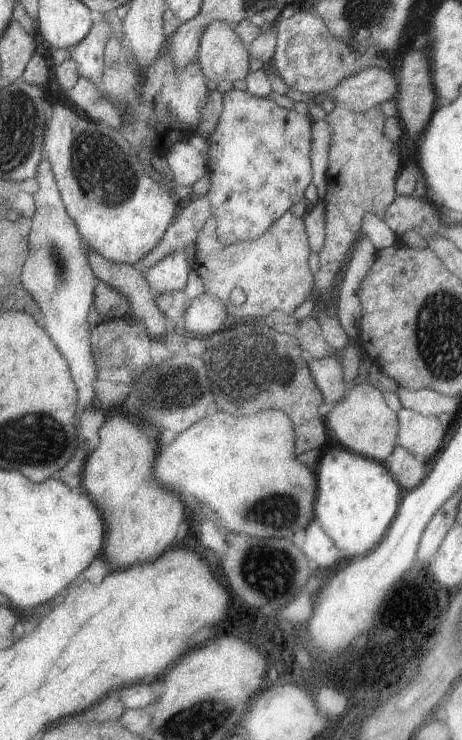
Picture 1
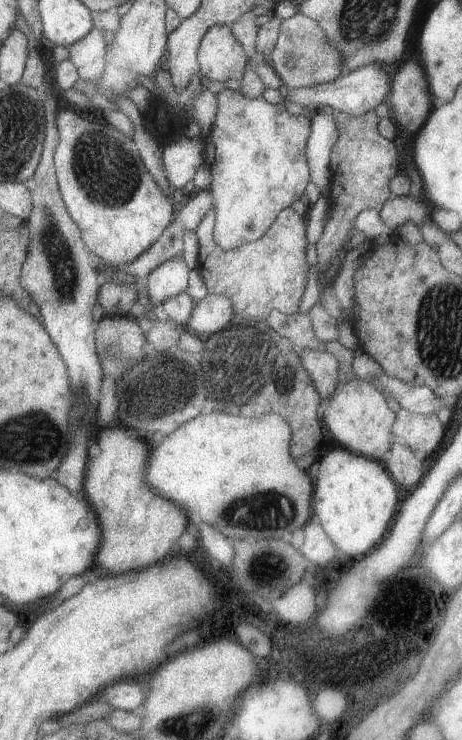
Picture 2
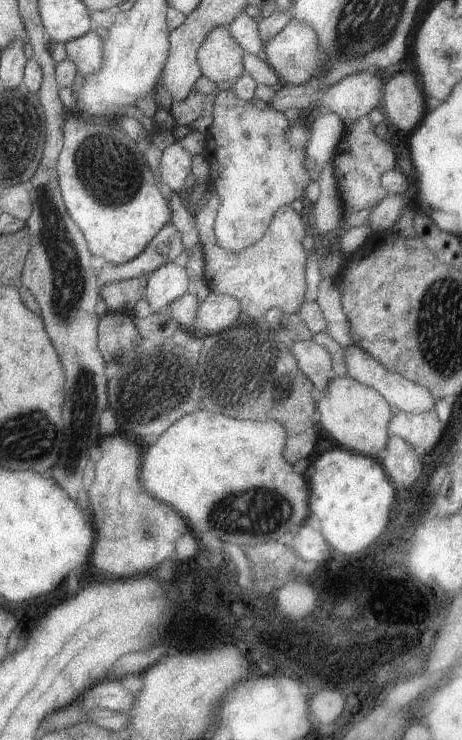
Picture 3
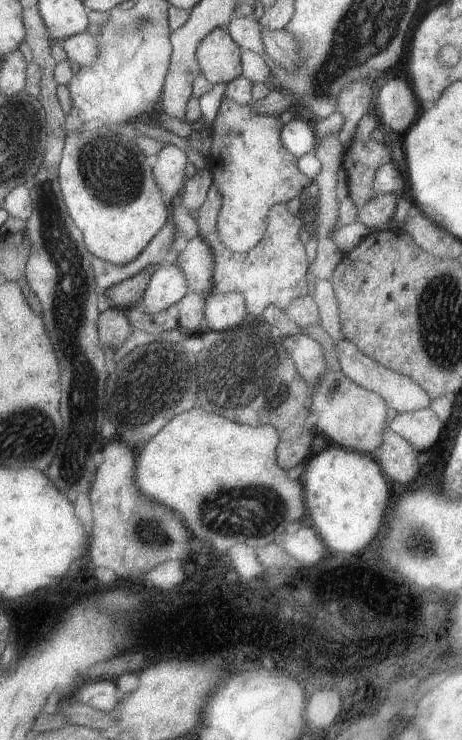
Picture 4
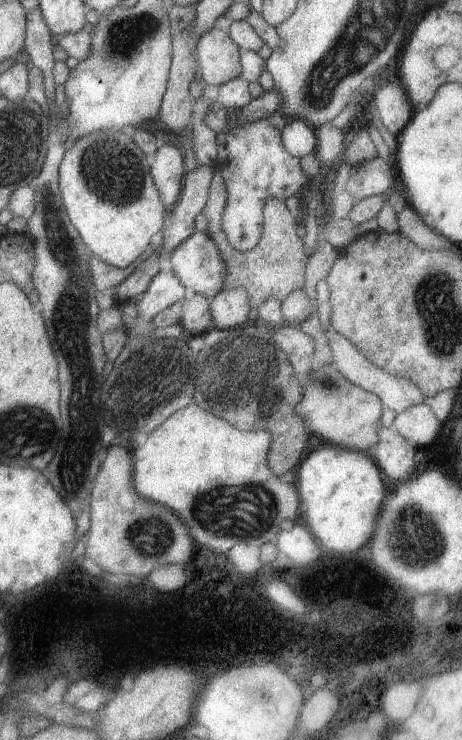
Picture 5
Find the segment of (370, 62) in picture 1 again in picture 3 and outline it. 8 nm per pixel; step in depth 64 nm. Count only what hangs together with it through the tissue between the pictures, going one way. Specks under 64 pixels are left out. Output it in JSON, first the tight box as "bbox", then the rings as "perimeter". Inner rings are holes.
{"bbox":[263,20,325,86],"perimeter":[[[291,20],[285,28],[281,28],[273,38],[269,38],[263,44],[263,50],[267,54],[267,62],[273,70],[273,74],[279,76],[281,84],[289,84],[289,86],[307,84],[311,80],[311,76],[315,74],[315,70],[319,68],[319,64],[325,60],[325,52],[317,46],[317,36],[311,30],[313,28],[307,28],[305,24]]]}

